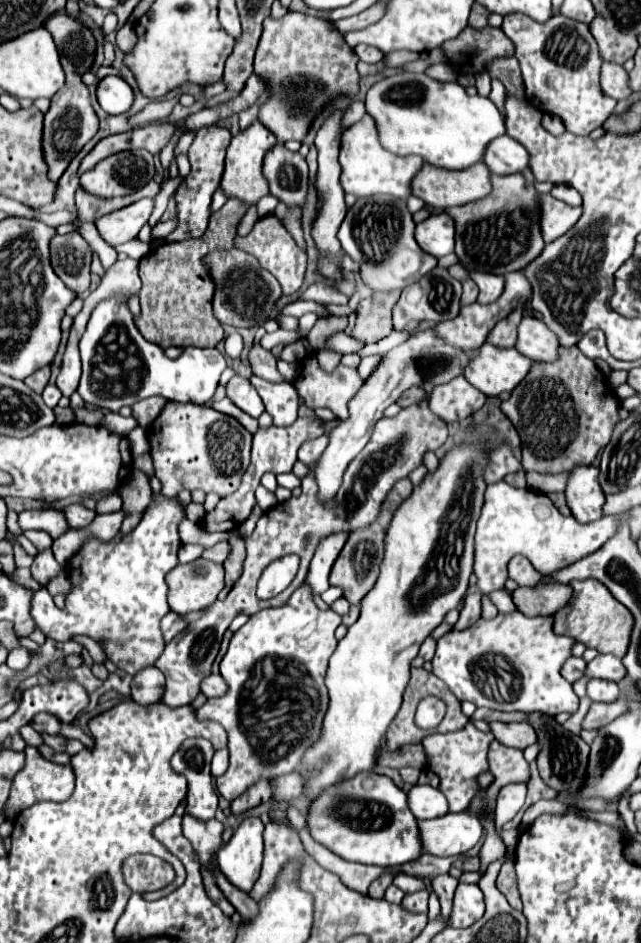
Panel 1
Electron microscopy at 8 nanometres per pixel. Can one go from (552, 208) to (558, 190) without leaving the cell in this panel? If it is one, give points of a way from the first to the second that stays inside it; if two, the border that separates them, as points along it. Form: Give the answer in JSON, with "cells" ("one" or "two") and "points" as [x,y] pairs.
{"cells":"two","points":[[550,194],[555,199],[560,199],[561,201],[568,203],[569,205],[581,205]]}

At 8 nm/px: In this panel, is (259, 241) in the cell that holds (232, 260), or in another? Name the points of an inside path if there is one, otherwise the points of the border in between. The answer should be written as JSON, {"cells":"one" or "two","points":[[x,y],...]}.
{"cells":"two","points":[[236,248],[254,255],[254,258],[257,258],[261,267],[273,274],[273,277],[281,285],[282,295]]}

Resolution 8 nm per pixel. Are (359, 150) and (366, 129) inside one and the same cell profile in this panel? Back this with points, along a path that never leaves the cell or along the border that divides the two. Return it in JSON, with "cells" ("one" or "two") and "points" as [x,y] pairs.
{"cells":"one","points":[[361,140]]}

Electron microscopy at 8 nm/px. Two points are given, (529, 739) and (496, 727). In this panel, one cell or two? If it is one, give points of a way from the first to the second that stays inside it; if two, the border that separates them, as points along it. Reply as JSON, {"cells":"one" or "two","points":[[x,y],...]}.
{"cells":"one","points":[[513,734]]}

